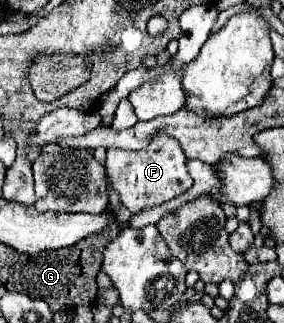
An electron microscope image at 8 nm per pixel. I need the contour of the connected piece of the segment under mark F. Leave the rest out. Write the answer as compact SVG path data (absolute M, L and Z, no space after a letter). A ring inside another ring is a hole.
M157 133L147 145L147 149L141 149L141 151L109 149L105 169L111 181L111 187L119 193L121 203L131 211L131 215L135 215L145 207L157 207L191 189L193 179L187 173L185 161L187 157L181 145L167 133Z

